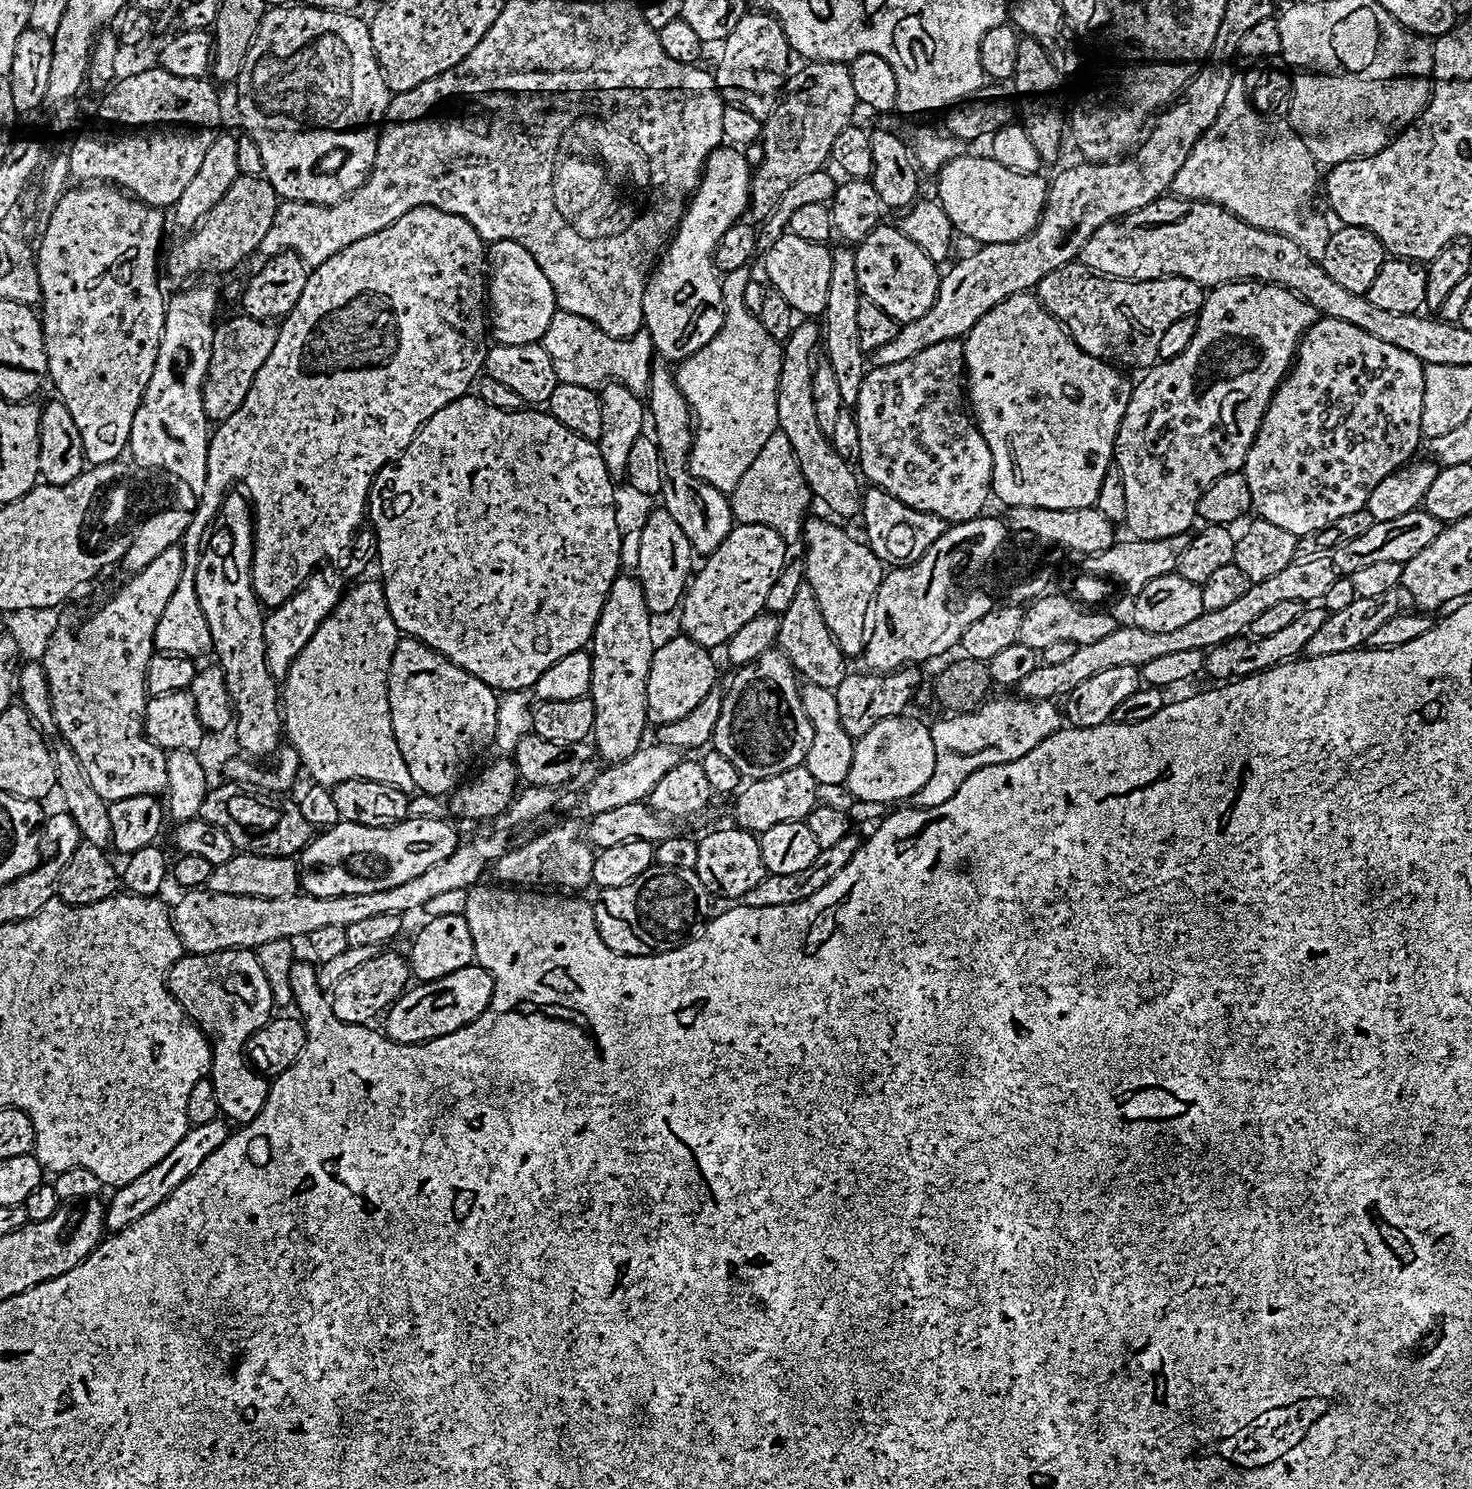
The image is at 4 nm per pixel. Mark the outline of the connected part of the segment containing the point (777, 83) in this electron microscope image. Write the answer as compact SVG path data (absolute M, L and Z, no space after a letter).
M749 11L728 35L728 57L720 64L718 84L733 105L757 114L772 100L772 95L784 84L784 75L792 64L794 53L783 24L763 11Z

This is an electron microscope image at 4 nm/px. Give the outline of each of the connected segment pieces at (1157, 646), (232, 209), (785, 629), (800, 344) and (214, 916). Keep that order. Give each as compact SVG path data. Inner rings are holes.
M1417 510L1401 516L1381 519L1366 534L1353 536L1341 548L1333 552L1324 552L1321 556L1312 556L1309 560L1297 558L1286 566L1286 570L1278 570L1270 578L1262 578L1257 584L1249 583L1242 598L1230 602L1230 606L1221 606L1218 610L1206 610L1194 618L1194 622L1186 622L1186 626L1178 626L1178 630L1142 630L1135 626L1117 627L1117 629L1100 638L1098 642L1079 645L1073 657L1067 662L1041 663L1038 668L1018 685L1019 695L1029 700L1050 700L1067 696L1074 686L1086 682L1094 674L1102 674L1102 670L1111 670L1114 666L1142 667L1154 658L1165 657L1166 654L1182 650L1207 650L1217 648L1222 642L1233 640L1235 636L1245 635L1251 629L1254 618L1258 614L1270 610L1270 606L1278 602L1299 602L1305 606L1313 602L1323 601L1324 595L1344 576L1352 576L1360 568L1370 566L1370 562L1398 562L1405 565L1414 559L1419 552L1426 550L1436 540L1438 521L1431 512Z
M237 176L234 186L226 190L222 202L214 206L199 221L195 230L172 253L166 256L166 272L174 279L192 276L195 272L228 272L239 260L247 258L260 247L262 238L266 238L266 230L274 222L274 214L278 197L274 186L260 176Z
M807 586L800 587L798 594L794 598L794 602L790 602L788 609L779 617L779 622L779 647L782 649L784 655L791 660L793 667L805 681L835 690L850 675L850 667L848 668L849 661L846 659L844 651L840 649L836 636L829 630L824 621L824 611L820 609L820 603L813 596L811 588Z
M800 322L790 334L788 340L782 344L782 365L780 368L780 396L779 396L779 431L790 438L790 444L796 457L800 460L800 469L804 474L804 481L808 484L809 493L816 496L832 512L837 512L840 516L859 517L862 512L862 499L860 500L861 477L854 467L853 461L847 460L838 454L838 450L832 445L830 436L820 428L816 420L815 403L812 400L812 376L814 363L812 364L812 351L816 347L820 348L822 344L822 328L816 322Z
M207 887L185 891L175 905L171 905L172 925L182 942L185 953L193 956L224 952L227 948L255 950L266 942L275 940L295 941L296 936L307 938L321 926L348 928L354 918L352 904L364 904L362 894L342 894L330 898L318 898L307 894L282 898L254 898L238 894L209 892Z

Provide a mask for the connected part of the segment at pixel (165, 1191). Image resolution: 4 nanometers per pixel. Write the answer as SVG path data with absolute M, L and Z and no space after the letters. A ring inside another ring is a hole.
M217 1118L189 1127L182 1142L178 1142L178 1146L174 1146L174 1150L170 1150L170 1154L166 1154L166 1158L162 1158L162 1162L154 1162L154 1166L150 1166L150 1170L146 1170L146 1174L138 1174L138 1178L134 1178L134 1182L119 1185L113 1191L116 1193L109 1198L108 1204L106 1200L106 1207L103 1209L104 1228L109 1233L120 1232L126 1226L138 1222L138 1218L142 1218L142 1214L150 1214L150 1210L154 1210L154 1206L158 1206L170 1194L174 1194L174 1190L178 1190L178 1186L182 1186L182 1182L186 1178L190 1178L190 1174L194 1174L194 1170L198 1170L198 1166L202 1166L202 1162L206 1162L208 1155L214 1150L218 1150L218 1146L222 1146L222 1142L226 1142L226 1138L230 1134L230 1128L227 1126L229 1127L223 1119Z

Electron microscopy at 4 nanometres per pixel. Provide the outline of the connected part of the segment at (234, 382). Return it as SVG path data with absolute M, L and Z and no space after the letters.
M243 314L230 317L224 325L216 328L210 366L204 379L204 415L209 421L212 419L212 422L219 422L230 418L230 414L242 406L254 382L254 374L262 370L262 362L266 362L266 358L270 358L270 350L274 350L277 331L275 323L255 320Z

